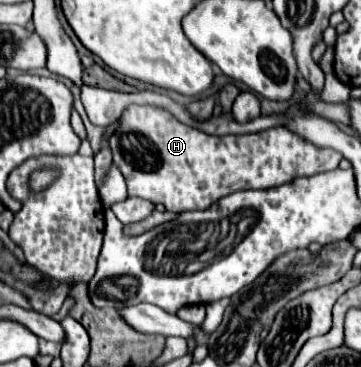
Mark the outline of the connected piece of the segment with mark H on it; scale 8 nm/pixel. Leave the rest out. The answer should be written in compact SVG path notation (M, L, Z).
M129 105L109 137L113 163L121 169L129 197L141 197L181 213L207 209L217 199L243 189L269 189L297 177L331 171L339 165L341 153L321 149L287 127L275 127L251 135L207 135L183 125L169 111L151 105Z

